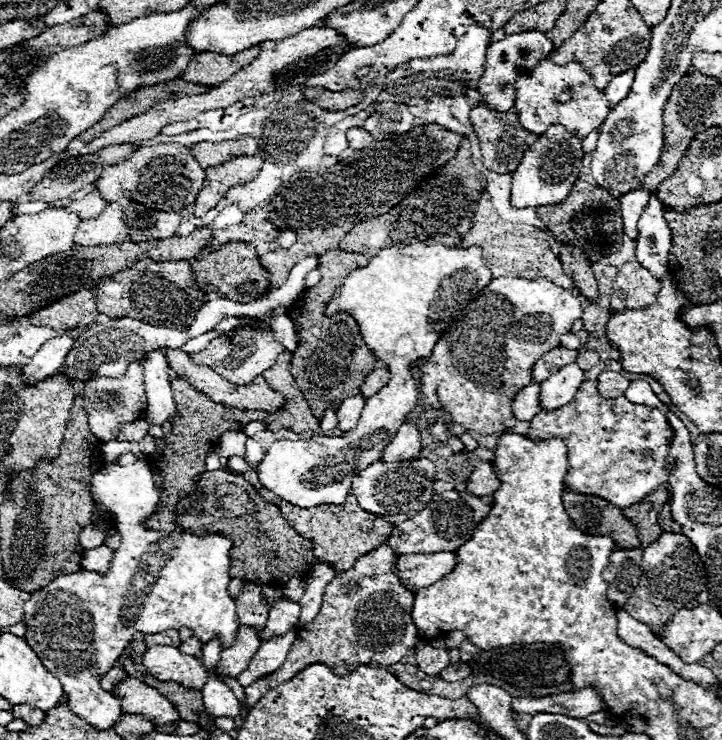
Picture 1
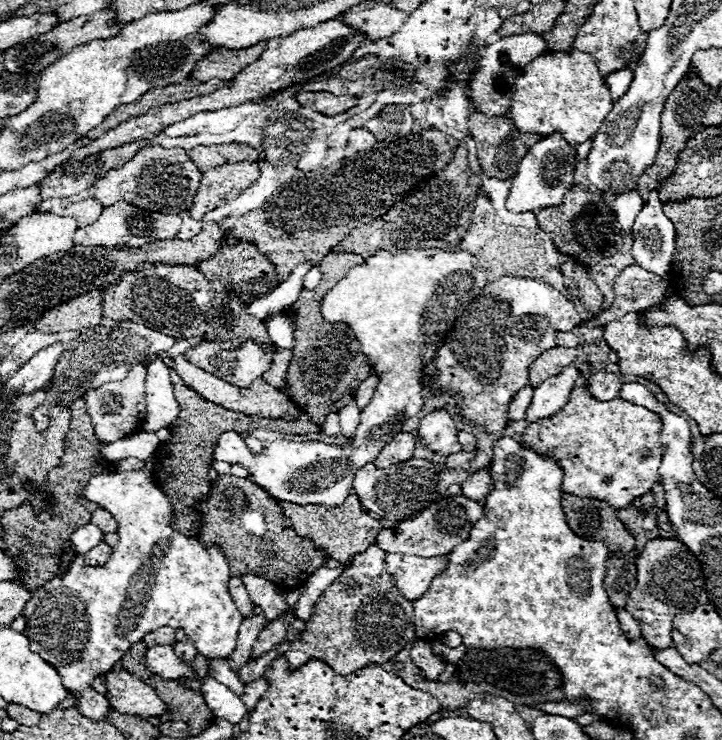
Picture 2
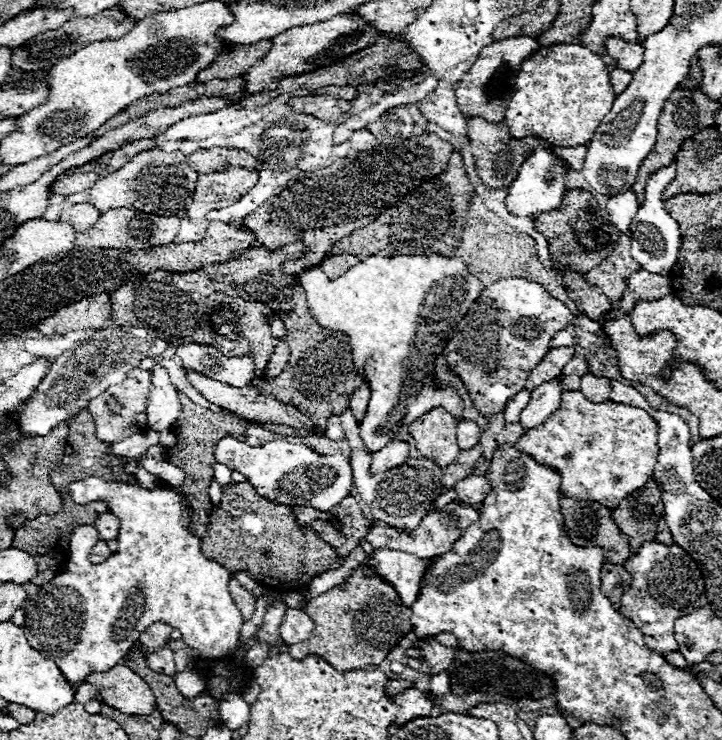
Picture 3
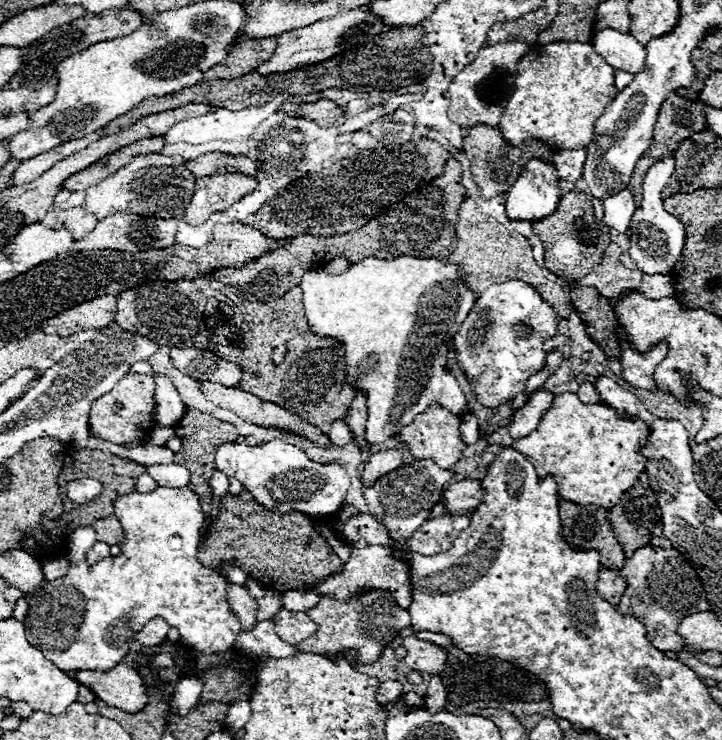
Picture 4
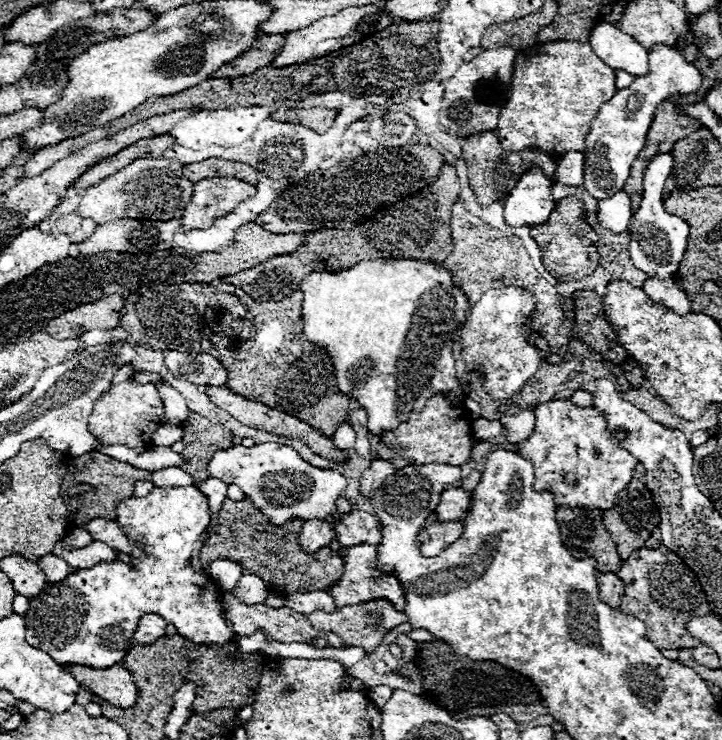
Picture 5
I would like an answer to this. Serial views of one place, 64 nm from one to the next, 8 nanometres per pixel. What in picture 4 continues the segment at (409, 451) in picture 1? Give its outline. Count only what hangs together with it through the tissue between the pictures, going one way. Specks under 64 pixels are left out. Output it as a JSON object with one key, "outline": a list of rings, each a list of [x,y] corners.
{"outline":[[[388,448],[388,450],[380,450],[376,454],[372,454],[370,462],[366,464],[366,470],[362,474],[362,482],[370,484],[372,480],[384,476],[384,472],[392,472],[392,468],[402,466],[402,448]]]}

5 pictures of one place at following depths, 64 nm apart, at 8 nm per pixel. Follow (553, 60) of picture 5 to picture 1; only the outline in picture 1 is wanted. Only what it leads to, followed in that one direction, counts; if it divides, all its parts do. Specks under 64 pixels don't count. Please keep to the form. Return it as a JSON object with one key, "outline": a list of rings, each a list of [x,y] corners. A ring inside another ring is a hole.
{"outline":[[[546,58],[536,68],[518,76],[514,110],[520,112],[520,120],[522,120],[524,128],[528,128],[530,132],[544,134],[550,124],[564,124],[564,128],[572,128],[572,130],[580,132],[580,138],[586,138],[594,128],[598,128],[606,120],[610,106],[608,106],[606,96],[602,92],[598,92],[598,88],[594,86],[594,80],[578,62],[572,62],[566,66],[556,66],[556,64],[550,64],[550,60]],[[564,88],[574,90],[572,100],[566,104],[558,104],[556,96]]]}

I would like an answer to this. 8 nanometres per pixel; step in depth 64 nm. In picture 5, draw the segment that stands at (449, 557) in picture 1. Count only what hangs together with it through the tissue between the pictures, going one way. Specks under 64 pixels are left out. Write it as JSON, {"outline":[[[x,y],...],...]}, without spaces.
{"outline":[[[358,544],[352,546],[344,558],[344,574],[342,578],[328,590],[328,594],[334,598],[336,606],[348,606],[348,604],[360,604],[364,600],[374,600],[384,596],[386,600],[392,600],[394,608],[400,608],[404,612],[406,606],[406,598],[404,598],[404,588],[400,584],[400,580],[390,572],[384,574],[378,570],[378,546],[374,544]]]}

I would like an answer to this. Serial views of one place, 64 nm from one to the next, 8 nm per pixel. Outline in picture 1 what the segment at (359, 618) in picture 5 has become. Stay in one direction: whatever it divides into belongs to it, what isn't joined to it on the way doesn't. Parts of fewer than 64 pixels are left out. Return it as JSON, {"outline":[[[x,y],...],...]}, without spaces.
{"outline":[[[380,546],[356,560],[354,568],[338,572],[338,576],[324,590],[324,600],[318,616],[298,628],[296,642],[292,644],[282,668],[244,688],[250,708],[268,690],[276,688],[282,682],[288,682],[310,664],[326,664],[334,674],[346,676],[358,666],[396,664],[406,656],[410,648],[418,644],[418,632],[410,618],[414,594],[406,590],[400,576],[394,572],[394,562],[398,556],[400,554],[392,548]]]}

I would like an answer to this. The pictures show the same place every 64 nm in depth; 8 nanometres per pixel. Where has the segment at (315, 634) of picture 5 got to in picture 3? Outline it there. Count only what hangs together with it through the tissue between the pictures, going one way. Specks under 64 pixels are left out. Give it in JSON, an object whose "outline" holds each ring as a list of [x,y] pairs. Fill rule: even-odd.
{"outline":[[[230,582],[230,594],[232,594],[232,600],[234,600],[234,604],[238,606],[238,610],[242,612],[242,618],[244,620],[248,620],[250,616],[252,616],[252,612],[254,612],[254,598],[252,598],[252,594],[240,584],[240,582]],[[288,608],[284,614],[284,620],[280,624],[280,636],[286,644],[296,644],[306,640],[314,630],[314,622],[308,618],[306,612]]]}

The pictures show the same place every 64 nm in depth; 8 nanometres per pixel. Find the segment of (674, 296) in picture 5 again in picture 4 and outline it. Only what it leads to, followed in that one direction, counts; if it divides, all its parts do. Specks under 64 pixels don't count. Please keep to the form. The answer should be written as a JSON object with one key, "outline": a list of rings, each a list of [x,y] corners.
{"outline":[[[642,274],[642,282],[640,282],[640,288],[638,292],[646,298],[654,298],[654,300],[660,300],[664,296],[676,296],[676,290],[674,290],[674,284],[672,284],[672,278],[670,276],[662,276],[662,274]]]}

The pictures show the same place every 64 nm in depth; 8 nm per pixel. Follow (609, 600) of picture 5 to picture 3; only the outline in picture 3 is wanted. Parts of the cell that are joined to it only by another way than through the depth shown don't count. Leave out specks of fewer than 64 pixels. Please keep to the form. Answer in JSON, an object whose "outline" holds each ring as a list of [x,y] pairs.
{"outline":[[[604,562],[602,568],[602,592],[612,600],[612,604],[620,604],[622,594],[630,588],[632,576],[624,568],[624,564],[612,564]]]}

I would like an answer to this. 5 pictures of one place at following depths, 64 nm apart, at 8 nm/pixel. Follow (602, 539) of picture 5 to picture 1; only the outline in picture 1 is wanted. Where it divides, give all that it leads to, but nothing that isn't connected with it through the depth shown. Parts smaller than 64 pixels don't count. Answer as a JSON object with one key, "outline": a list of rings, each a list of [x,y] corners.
{"outline":[[[566,488],[562,492],[562,502],[570,520],[574,520],[582,532],[612,532],[618,548],[638,548],[642,544],[638,538],[638,526],[624,518],[622,510],[612,506],[608,500],[592,494],[578,494]]]}

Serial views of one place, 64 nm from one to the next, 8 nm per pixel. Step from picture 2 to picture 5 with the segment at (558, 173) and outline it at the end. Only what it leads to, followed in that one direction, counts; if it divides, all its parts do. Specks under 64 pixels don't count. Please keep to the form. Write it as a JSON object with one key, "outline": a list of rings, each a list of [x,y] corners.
{"outline":[[[538,166],[528,168],[516,182],[516,188],[512,188],[508,198],[504,200],[506,224],[510,226],[544,224],[544,220],[548,220],[556,206],[552,186],[554,180],[546,178],[542,168]]]}

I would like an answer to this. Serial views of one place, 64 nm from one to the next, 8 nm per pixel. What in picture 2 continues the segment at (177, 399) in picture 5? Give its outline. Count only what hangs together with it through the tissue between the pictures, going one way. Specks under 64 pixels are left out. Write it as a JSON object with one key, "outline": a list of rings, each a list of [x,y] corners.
{"outline":[[[154,358],[148,368],[146,368],[146,430],[160,430],[166,428],[168,424],[172,424],[178,418],[178,402],[172,390],[172,382],[170,382],[170,368],[166,366],[166,362],[162,358]]]}

